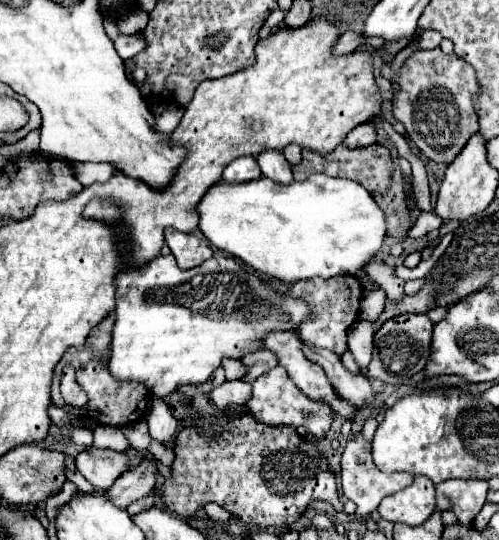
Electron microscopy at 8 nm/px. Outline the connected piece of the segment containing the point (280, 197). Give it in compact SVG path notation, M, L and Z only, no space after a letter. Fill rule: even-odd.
M318 173L310 175L306 181L292 181L290 185L278 185L266 177L248 183L220 181L206 191L196 211L200 215L198 229L214 247L286 283L310 277L330 279L336 275L356 275L356 271L360 271L382 247L386 237L384 211L360 183Z

